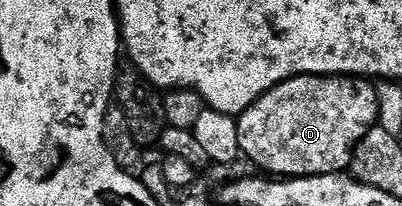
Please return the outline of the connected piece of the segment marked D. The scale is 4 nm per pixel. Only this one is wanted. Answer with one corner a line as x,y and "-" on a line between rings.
299,74
271,88
236,118
238,147
260,172
281,179
343,173
350,168
356,146
378,124
378,119
378,88
368,78

